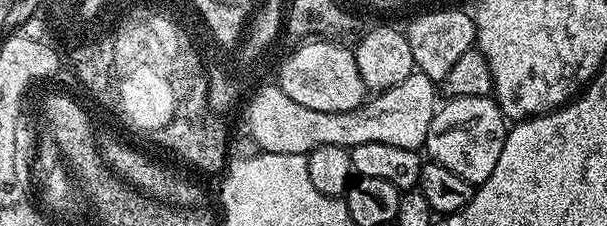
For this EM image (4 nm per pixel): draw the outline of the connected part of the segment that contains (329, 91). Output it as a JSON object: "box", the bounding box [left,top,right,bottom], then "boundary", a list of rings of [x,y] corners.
{"box":[276,39,368,113],"boundary":[[[311,39],[307,45],[299,47],[295,53],[286,57],[286,62],[278,69],[276,83],[288,95],[288,99],[296,99],[304,107],[312,107],[320,111],[343,113],[352,111],[363,104],[368,90],[360,79],[360,71],[356,67],[354,49],[345,49],[334,39]]]}

